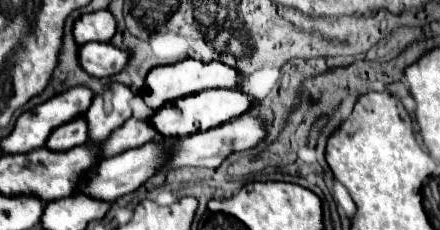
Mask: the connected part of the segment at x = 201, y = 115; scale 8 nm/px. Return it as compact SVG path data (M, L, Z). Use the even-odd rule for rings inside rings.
M214 88L208 92L198 92L196 96L186 96L184 100L174 100L172 104L166 104L164 108L160 108L160 112L152 116L152 124L156 124L156 130L162 136L182 138L182 136L190 136L190 134L226 124L232 118L246 114L252 108L252 104L254 104L254 98L244 92L228 90L228 88Z

